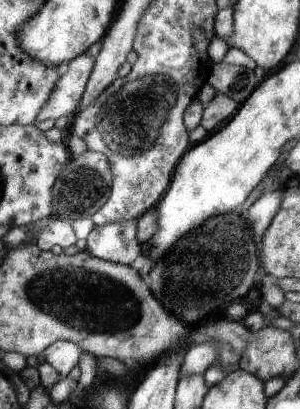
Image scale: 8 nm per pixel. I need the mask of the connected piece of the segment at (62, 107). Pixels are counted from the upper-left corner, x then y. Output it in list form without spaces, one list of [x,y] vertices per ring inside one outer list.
[[[83,54],[68,63],[66,74],[62,75],[47,103],[37,115],[38,121],[49,118],[56,120],[62,115],[71,118],[74,116],[95,62],[96,57]]]

